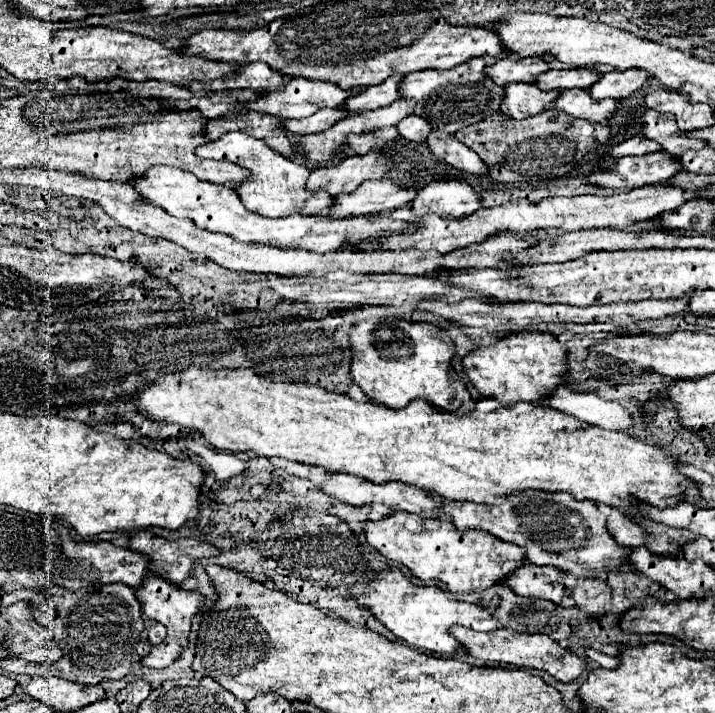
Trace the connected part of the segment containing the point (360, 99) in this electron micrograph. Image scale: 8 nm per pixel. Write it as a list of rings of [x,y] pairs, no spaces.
[[[388,77],[382,85],[374,85],[374,89],[360,89],[362,93],[348,97],[342,109],[360,115],[364,111],[372,111],[372,109],[390,105],[398,99],[398,81],[402,81],[402,77]]]

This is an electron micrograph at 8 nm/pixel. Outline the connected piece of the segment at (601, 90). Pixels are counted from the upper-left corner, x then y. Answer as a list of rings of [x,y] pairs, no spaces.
[[[628,69],[628,71],[610,71],[604,73],[590,89],[588,93],[594,99],[628,99],[636,89],[640,89],[648,81],[648,73],[642,73],[642,69]]]

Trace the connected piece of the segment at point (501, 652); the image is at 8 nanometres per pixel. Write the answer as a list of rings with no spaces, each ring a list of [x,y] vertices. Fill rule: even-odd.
[[[452,627],[450,635],[454,635],[456,641],[466,649],[466,653],[476,659],[484,659],[484,661],[492,661],[492,663],[506,663],[506,665],[514,665],[518,669],[522,669],[522,667],[538,669],[538,671],[544,671],[564,683],[574,681],[586,667],[586,663],[580,657],[576,657],[572,651],[560,647],[548,635],[518,633],[514,629],[496,629],[490,633],[480,633],[480,631],[472,631],[466,627]]]

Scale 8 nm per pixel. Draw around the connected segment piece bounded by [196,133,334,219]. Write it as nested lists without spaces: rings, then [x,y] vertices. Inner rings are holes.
[[[226,133],[216,141],[206,141],[196,149],[198,157],[208,159],[228,159],[232,163],[238,163],[240,167],[250,171],[250,177],[234,185],[238,197],[246,205],[248,211],[254,211],[262,217],[278,219],[278,217],[290,217],[290,215],[326,215],[330,211],[330,201],[334,201],[326,191],[314,191],[310,193],[306,189],[306,177],[310,171],[306,171],[304,165],[298,165],[280,153],[274,153],[266,143],[248,137],[246,133]]]

